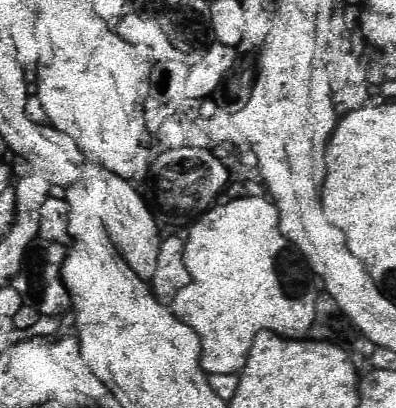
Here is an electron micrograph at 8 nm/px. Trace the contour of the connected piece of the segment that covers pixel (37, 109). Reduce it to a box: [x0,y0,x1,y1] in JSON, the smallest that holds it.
[26,97,48,123]

